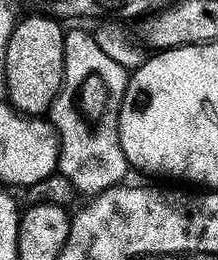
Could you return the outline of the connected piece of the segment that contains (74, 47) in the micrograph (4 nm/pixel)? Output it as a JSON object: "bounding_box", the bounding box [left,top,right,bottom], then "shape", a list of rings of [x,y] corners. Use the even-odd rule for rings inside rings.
{"bounding_box":[48,28,130,195],"shape":[[[78,28],[66,32],[64,46],[65,74],[62,86],[48,116],[58,132],[58,172],[69,178],[77,193],[98,195],[104,189],[123,183],[130,172],[118,134],[118,112],[129,80],[128,70],[103,50],[97,39]]]}

